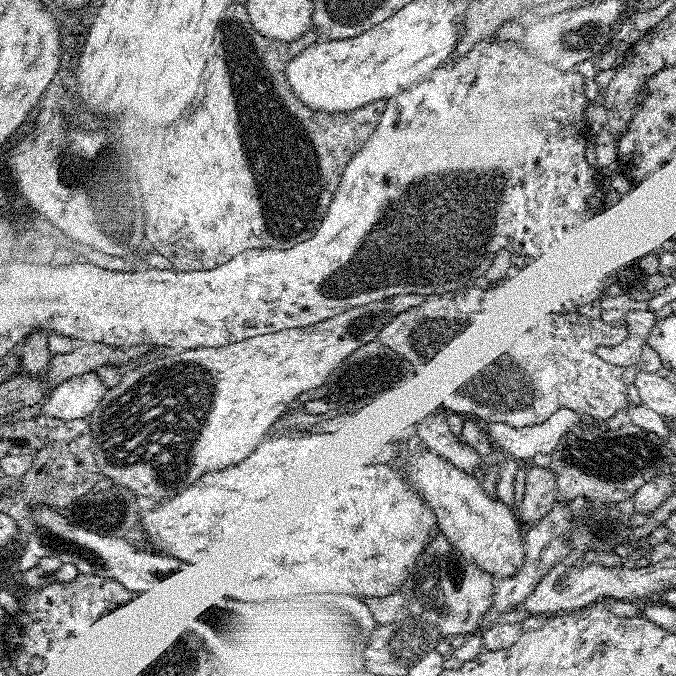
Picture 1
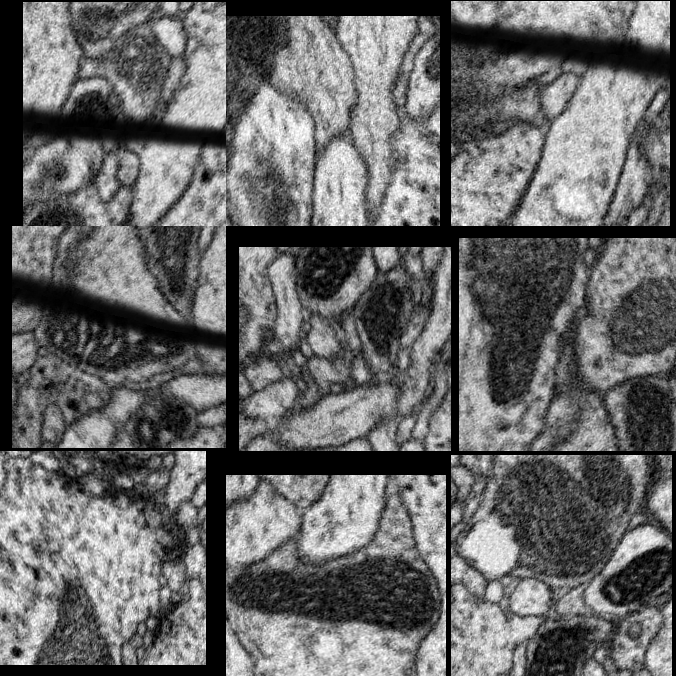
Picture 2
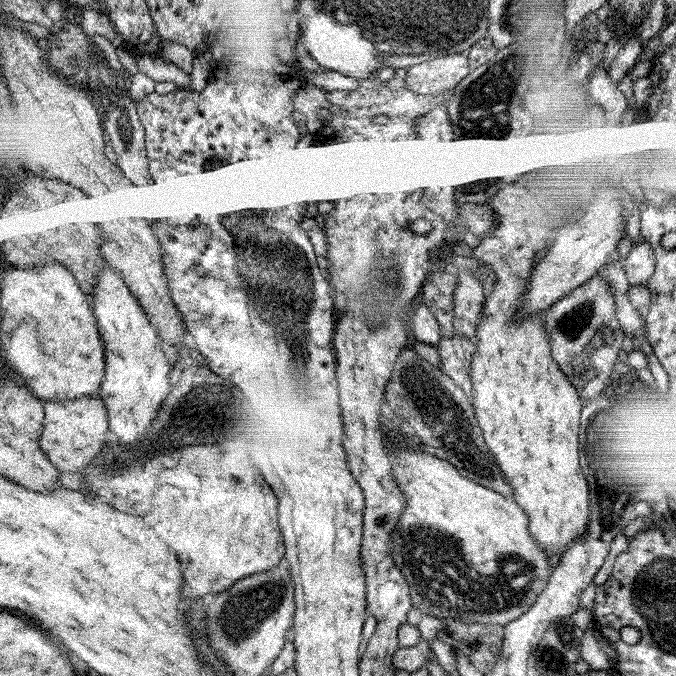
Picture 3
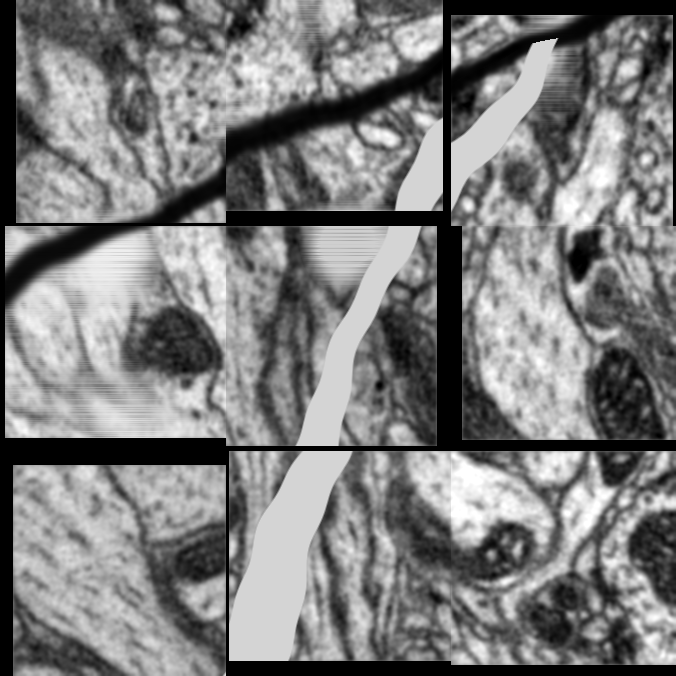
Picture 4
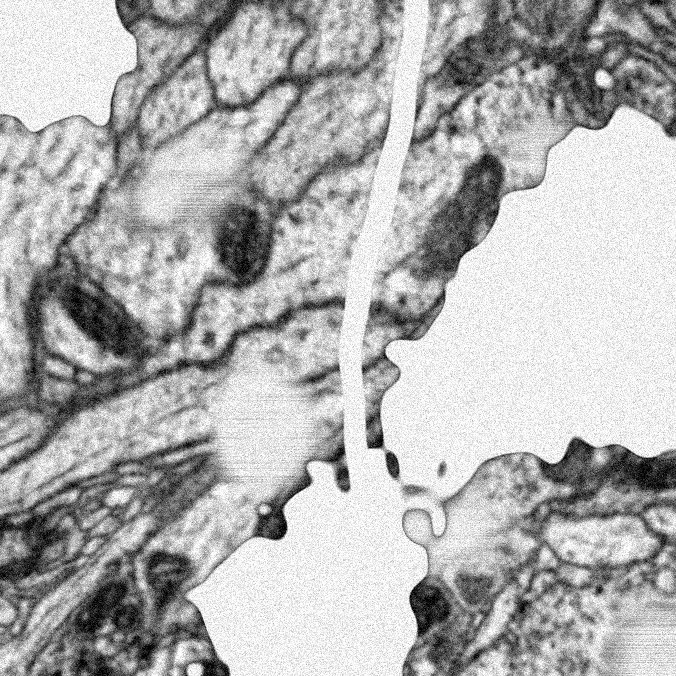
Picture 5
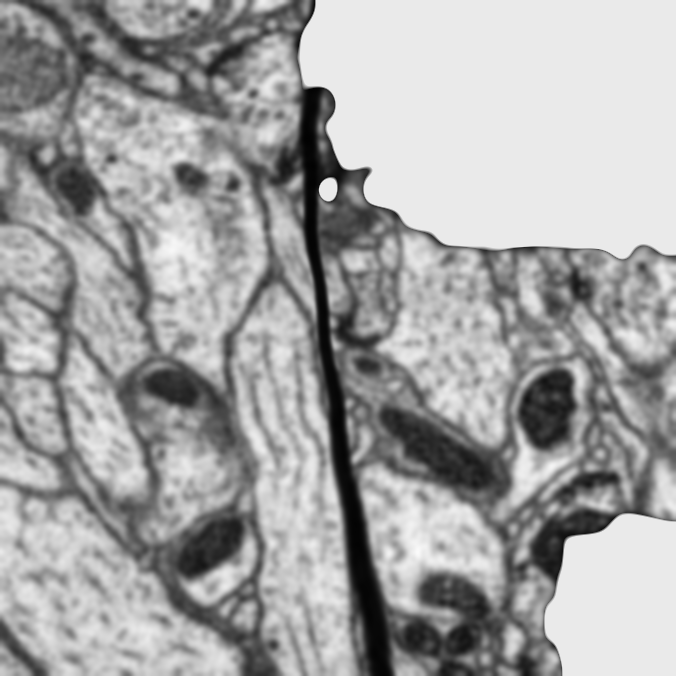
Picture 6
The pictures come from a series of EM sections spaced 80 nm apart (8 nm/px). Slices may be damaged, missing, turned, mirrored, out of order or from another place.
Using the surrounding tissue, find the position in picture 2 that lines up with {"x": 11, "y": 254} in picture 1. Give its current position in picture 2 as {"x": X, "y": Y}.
{"x": 542, "y": 126}

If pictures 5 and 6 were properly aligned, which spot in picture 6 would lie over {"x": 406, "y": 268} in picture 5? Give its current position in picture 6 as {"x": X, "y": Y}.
{"x": 230, "y": 280}

